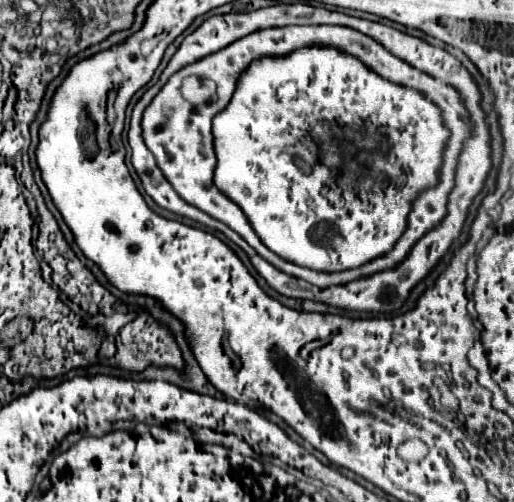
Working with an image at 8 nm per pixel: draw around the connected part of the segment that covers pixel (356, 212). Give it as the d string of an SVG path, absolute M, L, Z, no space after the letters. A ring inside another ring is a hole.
M301 48L289 56L261 58L255 60L247 68L247 72L241 74L229 106L213 120L217 154L215 184L223 194L227 194L235 204L241 206L255 232L259 234L261 242L289 262L301 266L307 266L309 262L311 266L307 268L321 272L337 272L361 266L377 256L383 256L403 234L407 210L412 208L413 200L425 188L437 182L437 174L443 161L442 153L450 134L443 124L440 109L414 89L391 83L367 72L371 70L365 68L359 60L335 48ZM435 116L439 116L439 166L433 158L433 146L425 138L425 132L435 126ZM329 121L336 121L336 126L323 128L319 137L315 137L313 129L318 124ZM358 130L362 136L385 134L393 148L389 146L389 150L385 150L385 156L372 150L367 158L370 162L367 164L365 161L364 168L358 171L354 165L351 167L345 164L343 167L343 163L340 163L340 173L357 182L353 190L351 186L339 186L335 180L337 176L319 163L319 159L327 152L327 145L331 145L331 136L342 131L348 137L350 133ZM295 156L301 156L302 160L311 164L312 173L309 176L303 176L297 170ZM382 171L390 178L390 184L383 190L379 185Z

